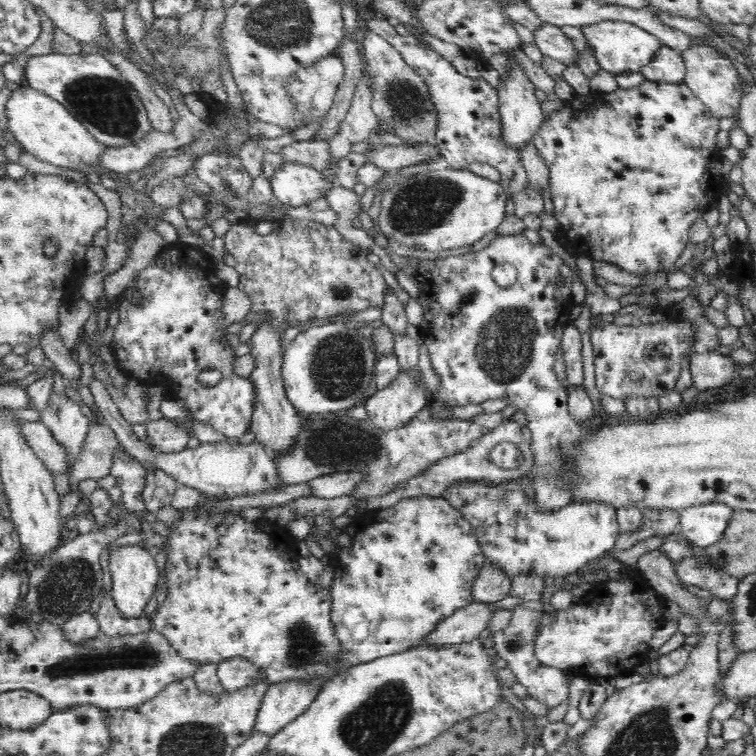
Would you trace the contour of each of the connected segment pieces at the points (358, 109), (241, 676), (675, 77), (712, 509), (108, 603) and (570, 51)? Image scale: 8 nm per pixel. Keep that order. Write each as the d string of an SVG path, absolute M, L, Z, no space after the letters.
M367 76L362 77L355 88L355 93L346 110L336 134L332 136L330 147L338 160L346 157L354 142L369 141L370 136L378 130L378 119L370 109L370 85Z
M234 657L219 663L217 675L224 692L235 693L240 689L247 688L248 684L255 683L259 672L249 660Z
M662 46L660 52L646 66L639 70L644 79L656 82L682 83L685 66L680 51Z
M700 502L694 506L678 508L678 522L685 538L698 546L710 546L720 540L733 508L723 502Z
M113 595L106 596L100 603L100 608L94 617L99 625L100 632L108 637L124 635L138 635L151 632L153 624L147 616L126 620L120 616L112 600Z
M542 25L542 28L535 33L535 41L543 56L548 56L564 66L576 64L576 48L560 27Z

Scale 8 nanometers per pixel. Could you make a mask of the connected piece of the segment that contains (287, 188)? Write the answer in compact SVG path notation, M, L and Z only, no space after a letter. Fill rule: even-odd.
M287 162L283 164L276 174L271 178L271 188L273 194L286 206L306 206L315 200L327 198L328 192L332 190L335 179L330 180L325 177L323 171L316 170L301 162Z

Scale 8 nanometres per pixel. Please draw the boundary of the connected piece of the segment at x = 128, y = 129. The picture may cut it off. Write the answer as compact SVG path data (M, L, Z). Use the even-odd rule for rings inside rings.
M42 54L26 61L25 76L29 86L55 98L72 116L79 119L90 134L108 147L137 145L154 131L139 90L104 54Z

